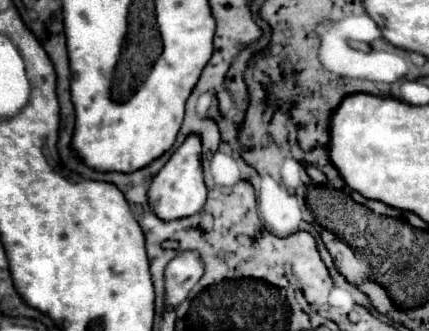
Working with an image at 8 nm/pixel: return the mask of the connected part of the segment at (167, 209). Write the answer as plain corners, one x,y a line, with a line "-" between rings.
191,134
153,178
153,184
149,186
149,206
153,208
153,212
157,212
157,216
161,216
161,220
179,220
201,212
205,200
207,188
201,168
201,140
199,136

